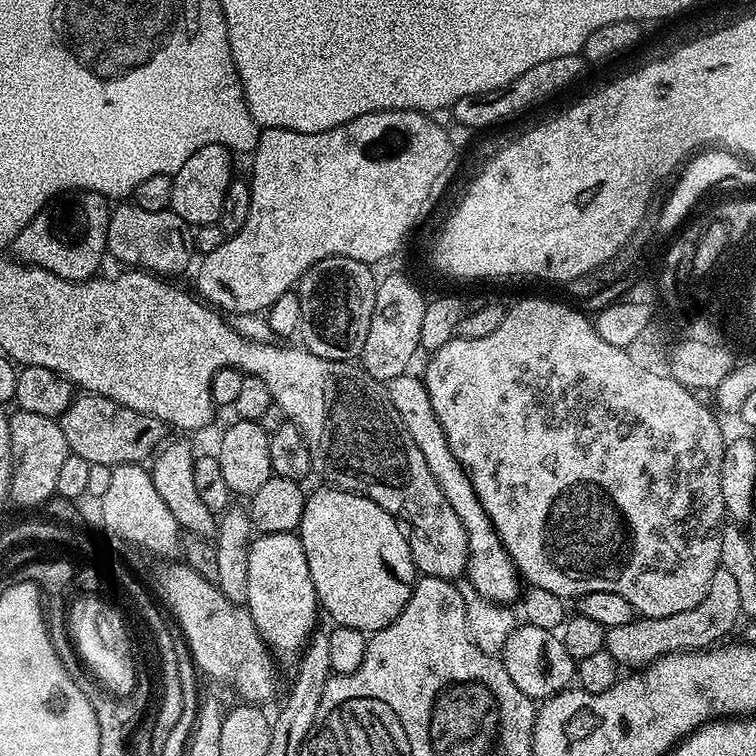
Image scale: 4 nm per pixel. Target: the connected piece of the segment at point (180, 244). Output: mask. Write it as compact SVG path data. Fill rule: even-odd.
M126 200L115 205L108 215L106 250L124 266L170 278L172 274L178 274L189 266L196 247L191 225L171 209L145 210Z

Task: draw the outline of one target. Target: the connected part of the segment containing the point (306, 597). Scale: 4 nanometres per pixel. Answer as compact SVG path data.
M266 532L253 539L248 546L246 586L246 607L264 643L277 657L299 657L317 627L318 601L304 547L296 532Z

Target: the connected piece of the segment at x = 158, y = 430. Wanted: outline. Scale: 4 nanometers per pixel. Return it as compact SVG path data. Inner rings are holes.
M77 395L58 419L62 434L66 434L69 453L86 458L86 462L93 466L101 464L104 470L117 468L119 464L144 464L151 461L166 440L163 420L138 414L138 410L130 410L105 396Z

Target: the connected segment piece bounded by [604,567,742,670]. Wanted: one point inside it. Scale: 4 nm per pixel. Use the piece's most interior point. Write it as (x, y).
(642, 641)

